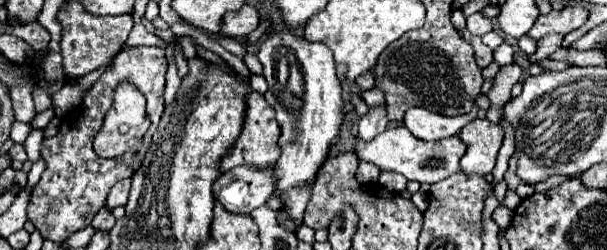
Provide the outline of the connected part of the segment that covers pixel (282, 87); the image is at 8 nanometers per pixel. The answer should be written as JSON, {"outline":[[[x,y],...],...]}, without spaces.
{"outline":[[[279,31],[265,37],[257,57],[269,83],[265,99],[273,105],[281,125],[281,157],[275,165],[277,191],[267,203],[277,213],[277,219],[285,221],[287,215],[281,211],[277,193],[315,179],[319,165],[327,159],[329,145],[341,127],[341,85],[335,75],[335,61],[329,47],[323,43],[309,43],[293,31]]]}

